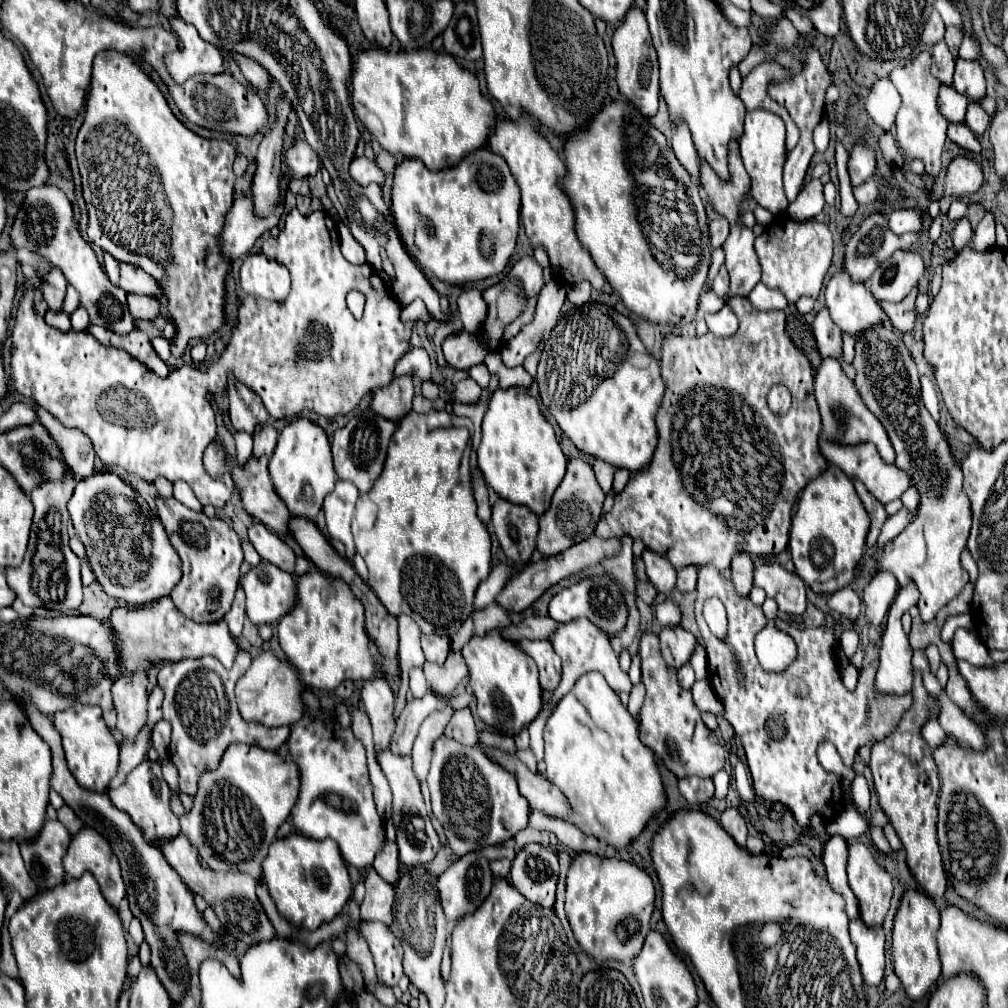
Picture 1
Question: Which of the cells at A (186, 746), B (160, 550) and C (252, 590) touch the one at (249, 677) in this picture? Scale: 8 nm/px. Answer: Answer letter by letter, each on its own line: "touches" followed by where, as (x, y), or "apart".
A: touches (235, 696)
B: apart
C: apart

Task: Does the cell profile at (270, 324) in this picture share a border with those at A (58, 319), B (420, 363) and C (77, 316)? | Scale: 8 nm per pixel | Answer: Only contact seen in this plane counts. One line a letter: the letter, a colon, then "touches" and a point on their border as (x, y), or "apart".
A: touches (54, 327)
B: touches (398, 359)
C: touches (79, 331)

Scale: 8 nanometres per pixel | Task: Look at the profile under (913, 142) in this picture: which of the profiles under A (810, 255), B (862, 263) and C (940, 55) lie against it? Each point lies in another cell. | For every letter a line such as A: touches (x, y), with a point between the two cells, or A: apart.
A: apart
B: apart
C: touches (932, 67)

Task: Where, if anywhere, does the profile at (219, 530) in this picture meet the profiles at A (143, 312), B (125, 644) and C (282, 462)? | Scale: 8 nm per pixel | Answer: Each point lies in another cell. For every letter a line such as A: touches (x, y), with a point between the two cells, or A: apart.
A: apart
B: touches (190, 617)
C: apart

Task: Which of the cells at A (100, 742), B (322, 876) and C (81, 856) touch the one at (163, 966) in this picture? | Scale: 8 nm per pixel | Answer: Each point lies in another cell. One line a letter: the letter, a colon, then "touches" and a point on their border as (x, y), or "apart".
A: touches (67, 764)
B: apart
C: touches (113, 853)

